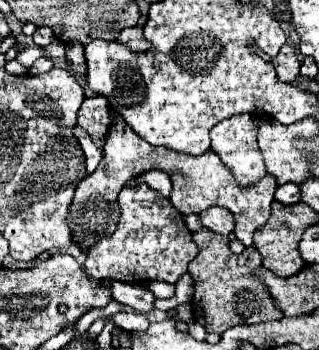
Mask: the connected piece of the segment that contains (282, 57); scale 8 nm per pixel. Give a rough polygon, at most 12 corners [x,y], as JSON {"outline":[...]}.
{"outline":[[286,43],[274,57],[280,81],[296,81],[300,61],[296,49]]}

